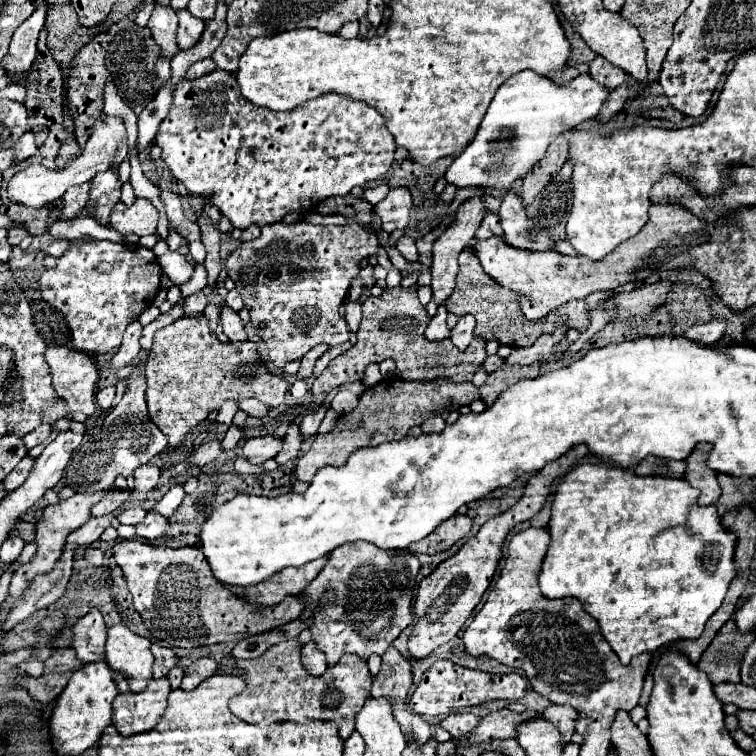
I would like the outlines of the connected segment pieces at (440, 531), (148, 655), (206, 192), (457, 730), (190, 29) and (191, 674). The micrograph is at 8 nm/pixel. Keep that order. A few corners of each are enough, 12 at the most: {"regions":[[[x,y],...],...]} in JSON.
{"regions":[[[466,513],[448,517],[432,535],[412,543],[412,553],[436,555],[472,529]],[[108,627],[106,661],[144,691],[154,663],[150,641]],[[182,79],[154,143],[238,229],[382,177],[362,99],[248,103]],[[450,713],[438,723],[452,739],[460,739],[476,727],[480,717]],[[188,9],[176,11],[178,47],[192,47],[204,21]],[[210,657],[196,659],[184,671],[182,689],[192,691],[216,675],[218,663]]]}

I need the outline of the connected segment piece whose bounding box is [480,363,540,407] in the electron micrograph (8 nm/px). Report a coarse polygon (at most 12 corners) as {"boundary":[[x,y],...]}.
{"boundary":[[540,363],[504,365],[480,387],[490,407],[502,391],[522,379],[538,377]]}

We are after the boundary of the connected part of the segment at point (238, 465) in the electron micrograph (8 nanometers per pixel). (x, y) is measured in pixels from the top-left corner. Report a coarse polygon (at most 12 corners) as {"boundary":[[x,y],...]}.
{"boundary":[[246,457],[234,461],[236,473],[262,473],[258,465]]}

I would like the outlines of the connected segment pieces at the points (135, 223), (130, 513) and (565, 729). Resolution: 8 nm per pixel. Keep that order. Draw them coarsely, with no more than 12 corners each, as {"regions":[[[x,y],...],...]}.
{"regions":[[[148,199],[118,201],[110,225],[122,235],[154,235],[160,213]],[[130,507],[118,513],[122,525],[138,525],[146,511]],[[550,705],[544,719],[570,743],[576,711],[568,705]]]}

